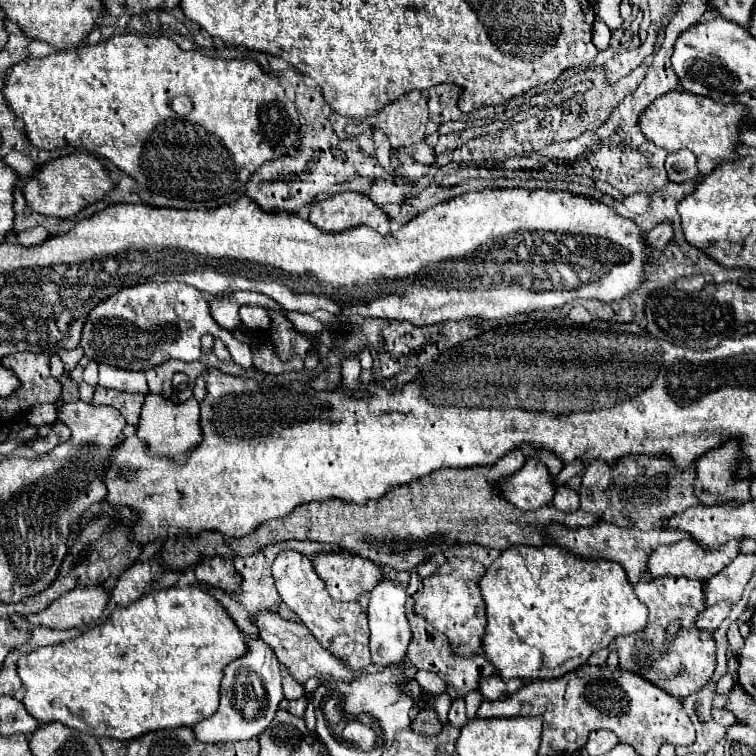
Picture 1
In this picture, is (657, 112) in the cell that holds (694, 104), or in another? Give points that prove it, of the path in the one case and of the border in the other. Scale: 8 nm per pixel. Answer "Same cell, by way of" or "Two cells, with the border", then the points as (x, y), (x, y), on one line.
Same cell, by way of (673, 105)

